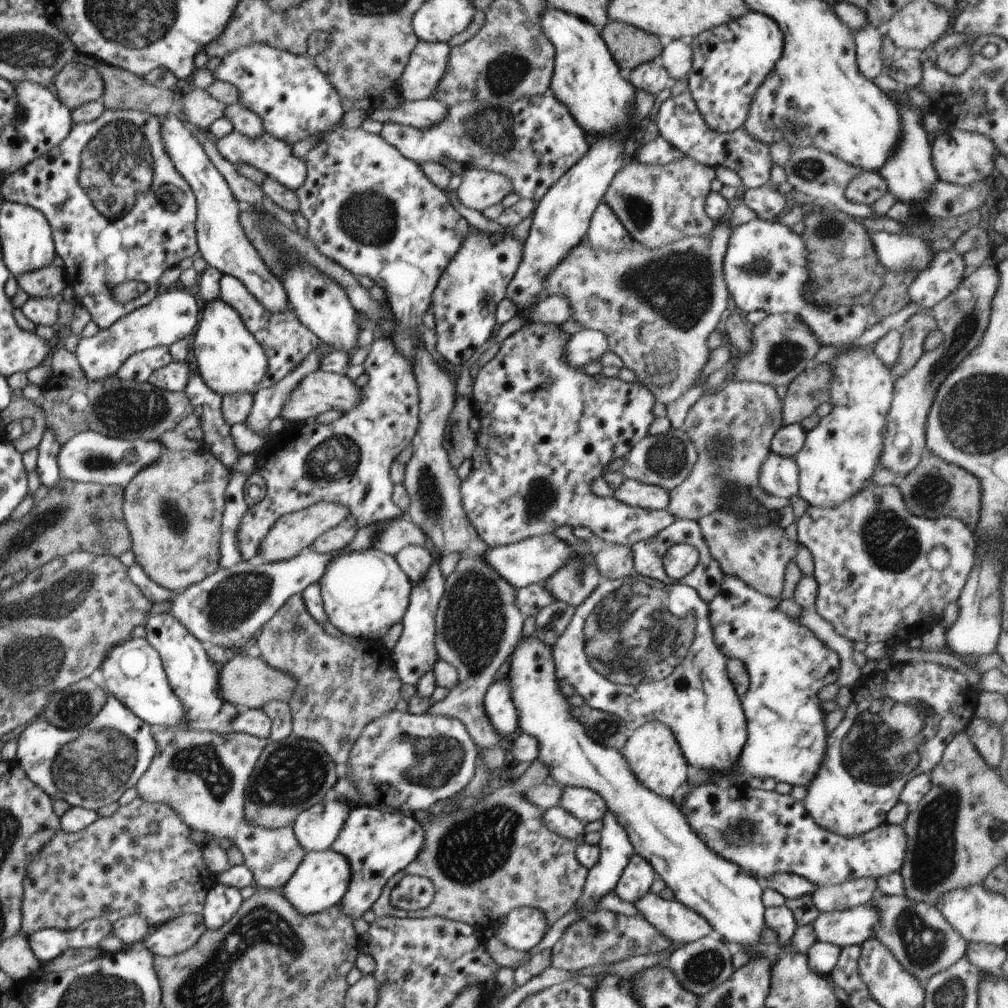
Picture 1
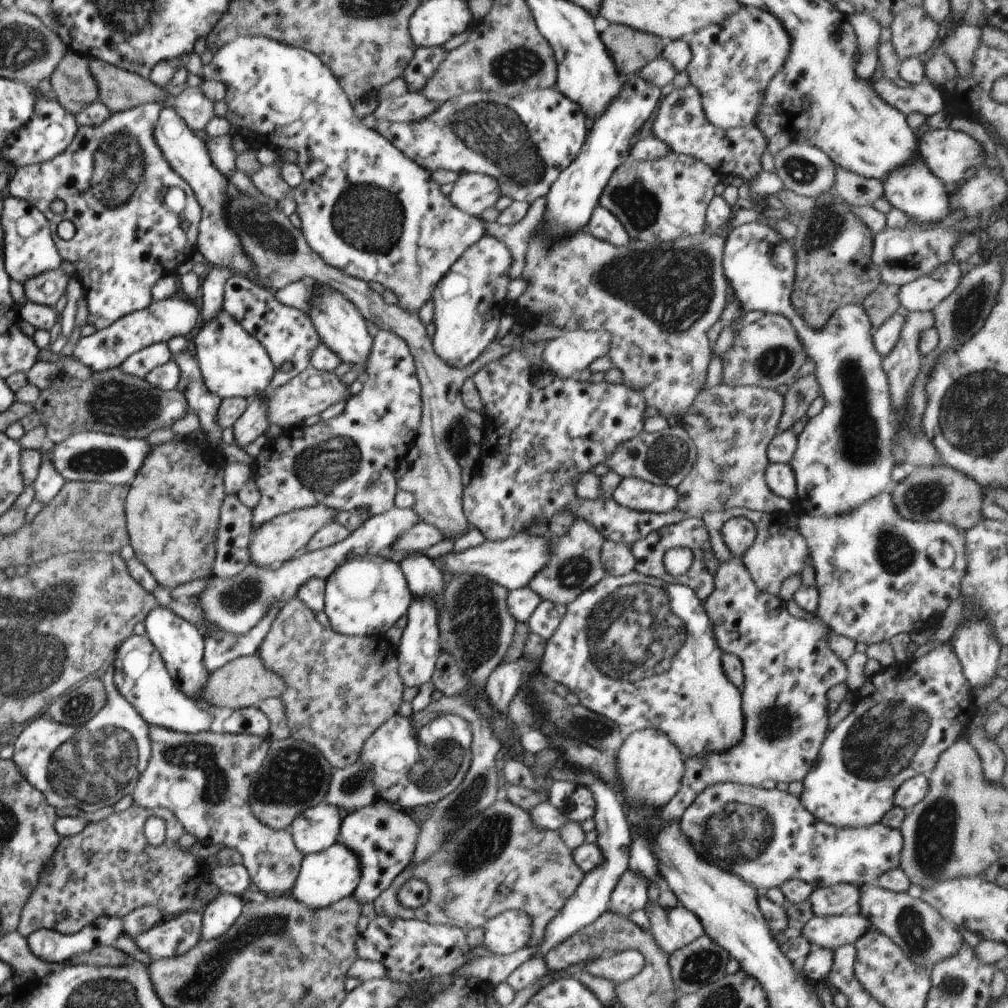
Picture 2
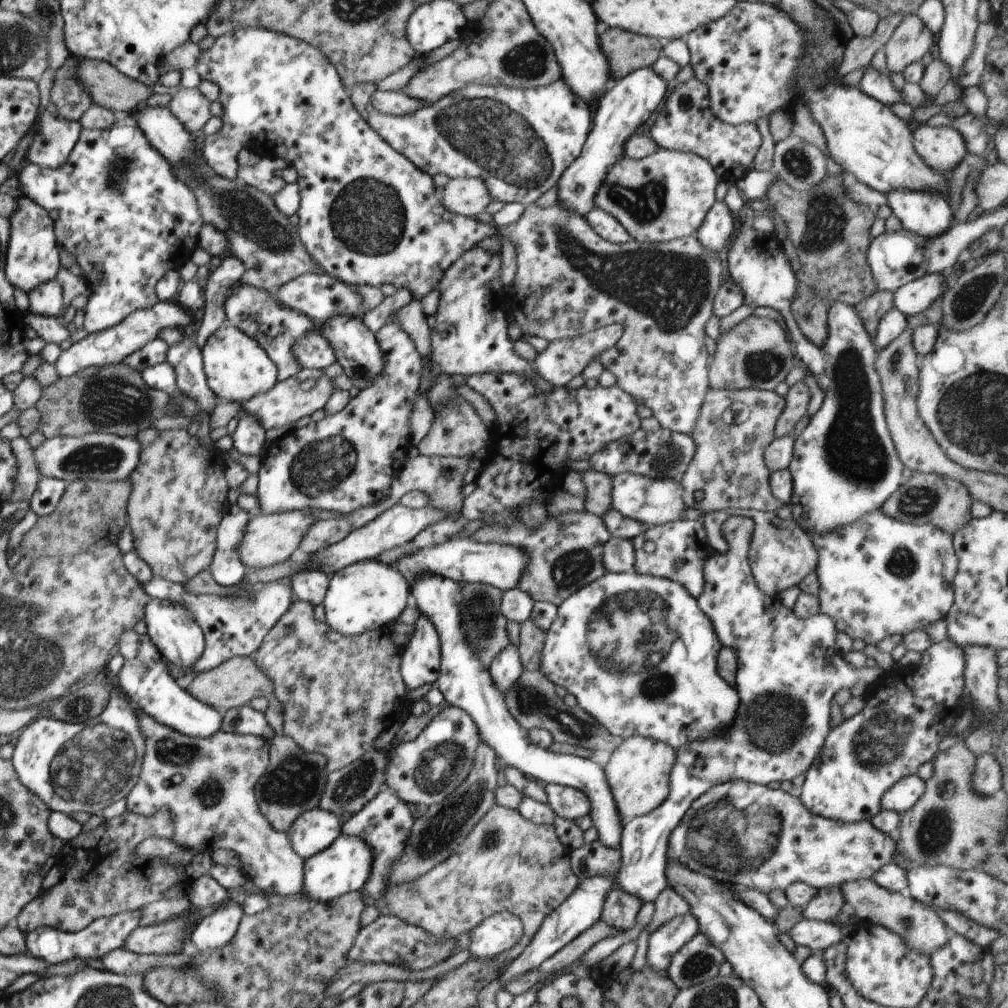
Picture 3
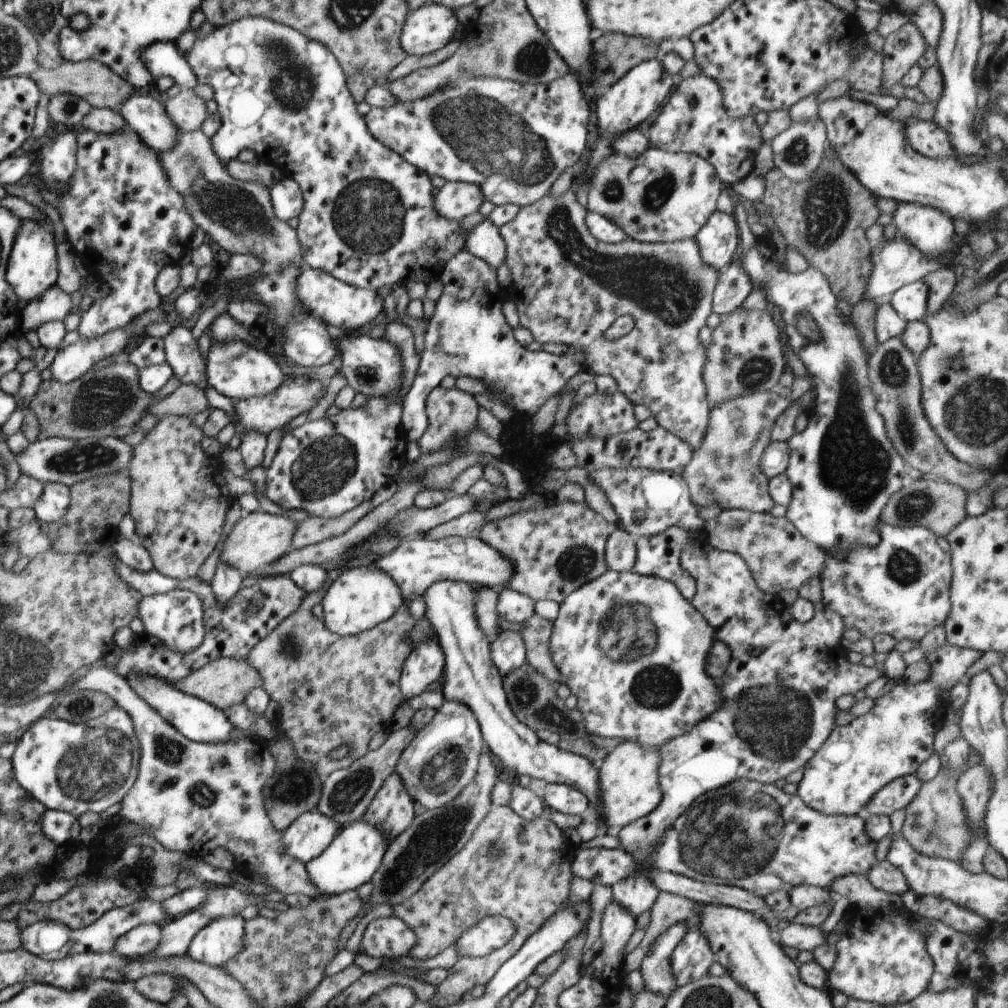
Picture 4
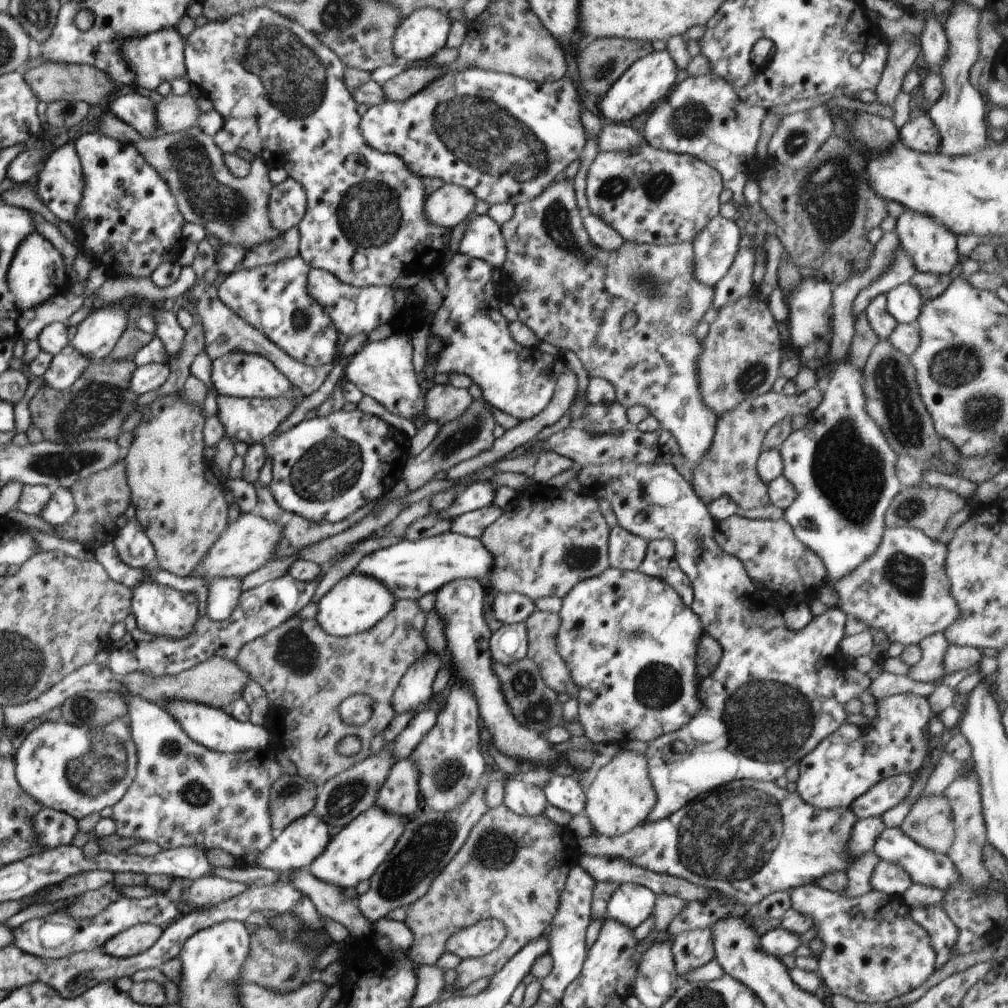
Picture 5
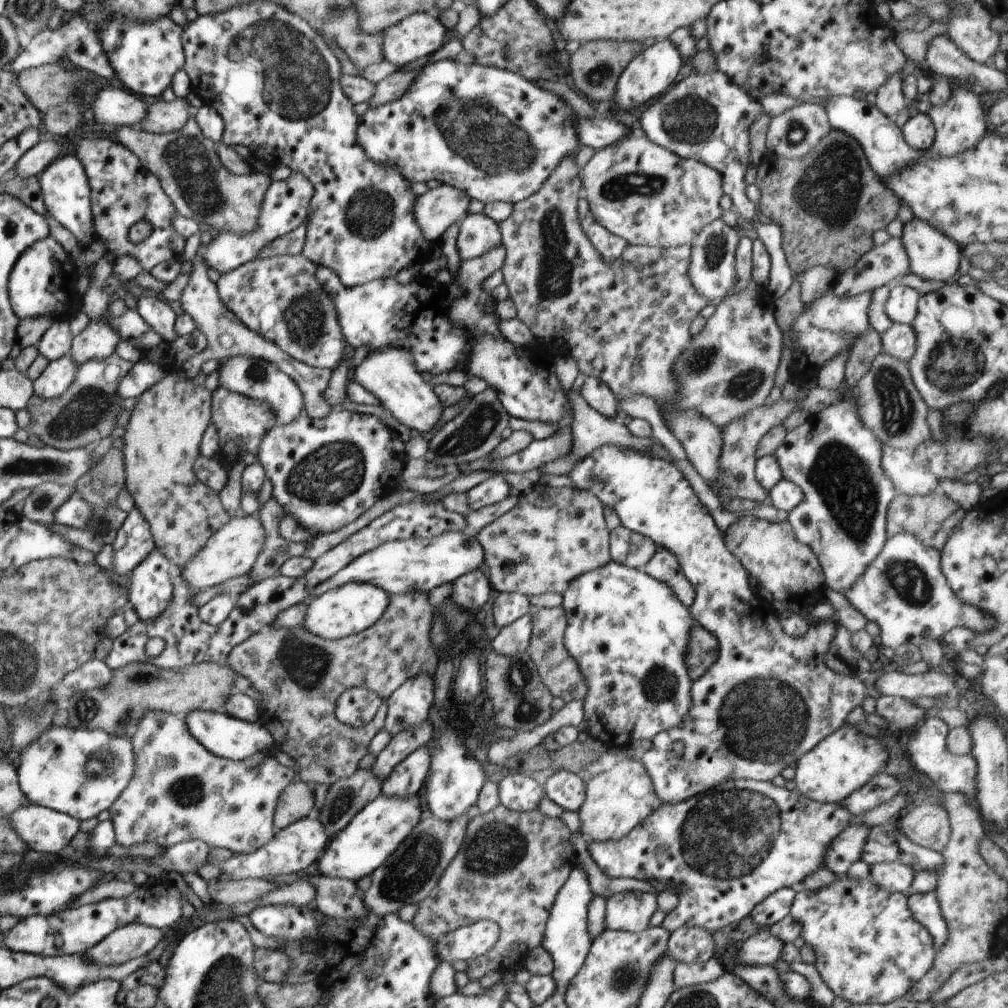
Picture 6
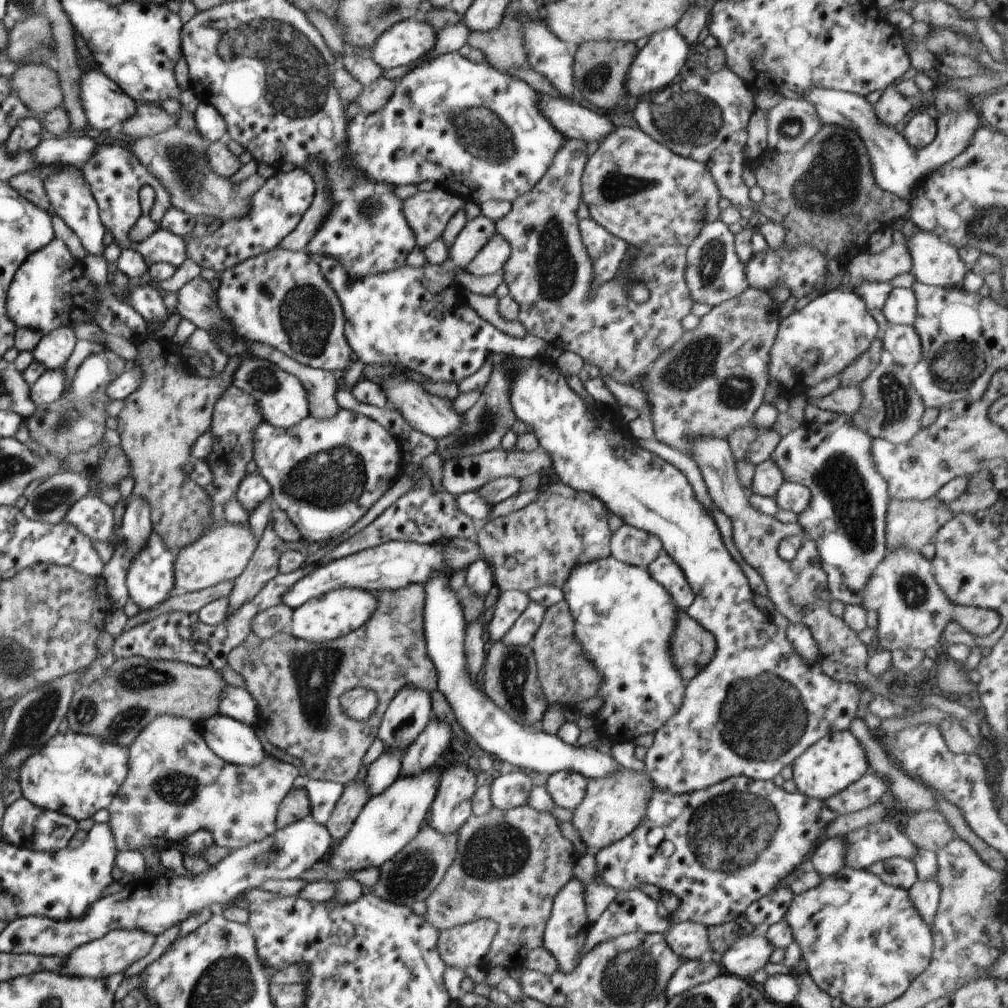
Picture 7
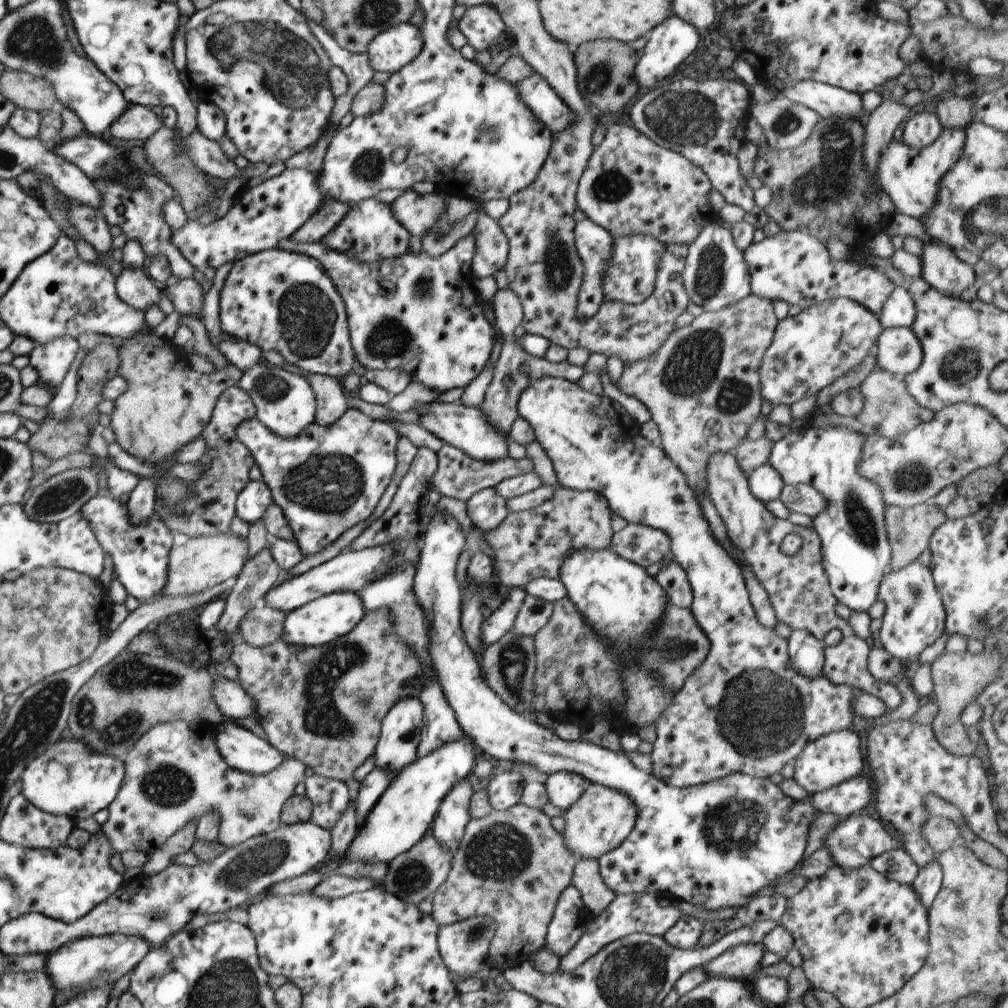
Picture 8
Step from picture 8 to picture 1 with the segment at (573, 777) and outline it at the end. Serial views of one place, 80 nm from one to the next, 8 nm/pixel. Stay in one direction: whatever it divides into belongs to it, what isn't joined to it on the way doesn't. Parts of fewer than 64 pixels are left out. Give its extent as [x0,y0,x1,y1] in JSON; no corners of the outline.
[559,787,607,825]

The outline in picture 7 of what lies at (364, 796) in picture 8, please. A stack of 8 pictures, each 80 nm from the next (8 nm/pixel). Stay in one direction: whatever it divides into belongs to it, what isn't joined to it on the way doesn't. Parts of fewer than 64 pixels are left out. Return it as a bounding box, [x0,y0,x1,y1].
[364,749,404,798]

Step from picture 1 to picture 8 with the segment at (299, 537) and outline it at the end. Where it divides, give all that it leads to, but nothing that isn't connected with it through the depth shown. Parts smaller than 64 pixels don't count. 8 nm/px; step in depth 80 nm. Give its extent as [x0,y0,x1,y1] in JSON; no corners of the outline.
[159,530,248,596]

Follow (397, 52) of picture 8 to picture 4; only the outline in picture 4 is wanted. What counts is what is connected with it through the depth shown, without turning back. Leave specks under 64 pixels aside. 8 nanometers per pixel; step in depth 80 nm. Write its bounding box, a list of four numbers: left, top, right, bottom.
[400,4,460,57]

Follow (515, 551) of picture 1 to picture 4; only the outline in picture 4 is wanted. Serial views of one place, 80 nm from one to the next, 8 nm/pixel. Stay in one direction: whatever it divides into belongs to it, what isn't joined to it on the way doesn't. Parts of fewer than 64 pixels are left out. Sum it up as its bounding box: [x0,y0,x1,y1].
[374,535,515,602]

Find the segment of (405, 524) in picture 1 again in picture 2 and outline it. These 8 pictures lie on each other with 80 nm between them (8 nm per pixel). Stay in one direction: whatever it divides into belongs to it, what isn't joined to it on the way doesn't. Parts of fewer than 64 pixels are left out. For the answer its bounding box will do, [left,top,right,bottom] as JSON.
[387,521,443,553]

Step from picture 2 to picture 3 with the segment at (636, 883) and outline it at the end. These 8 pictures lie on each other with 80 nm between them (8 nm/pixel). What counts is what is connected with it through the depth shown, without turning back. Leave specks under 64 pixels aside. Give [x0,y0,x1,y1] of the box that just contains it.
[602,886,643,932]

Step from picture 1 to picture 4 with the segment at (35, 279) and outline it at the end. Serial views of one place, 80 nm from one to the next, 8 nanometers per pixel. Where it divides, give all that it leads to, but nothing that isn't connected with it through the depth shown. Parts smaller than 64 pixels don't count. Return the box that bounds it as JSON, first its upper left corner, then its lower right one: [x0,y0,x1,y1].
[20,284,74,334]

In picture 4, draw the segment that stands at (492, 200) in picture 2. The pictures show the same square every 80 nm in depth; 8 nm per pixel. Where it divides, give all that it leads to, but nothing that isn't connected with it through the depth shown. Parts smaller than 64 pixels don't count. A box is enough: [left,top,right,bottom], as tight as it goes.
[433,181,485,222]

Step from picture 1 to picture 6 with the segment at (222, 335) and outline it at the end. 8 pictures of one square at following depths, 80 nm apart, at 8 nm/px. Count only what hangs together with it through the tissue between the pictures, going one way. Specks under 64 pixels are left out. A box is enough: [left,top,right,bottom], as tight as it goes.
[218,356,305,425]

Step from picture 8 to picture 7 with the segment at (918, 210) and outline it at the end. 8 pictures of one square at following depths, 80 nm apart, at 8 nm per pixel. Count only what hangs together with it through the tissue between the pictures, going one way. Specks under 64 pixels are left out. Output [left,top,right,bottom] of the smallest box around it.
[802,89,982,202]

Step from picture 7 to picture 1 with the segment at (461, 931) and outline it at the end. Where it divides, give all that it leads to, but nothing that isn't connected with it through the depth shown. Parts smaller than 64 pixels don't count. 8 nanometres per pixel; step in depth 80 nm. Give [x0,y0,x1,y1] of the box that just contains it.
[493,907,549,951]

